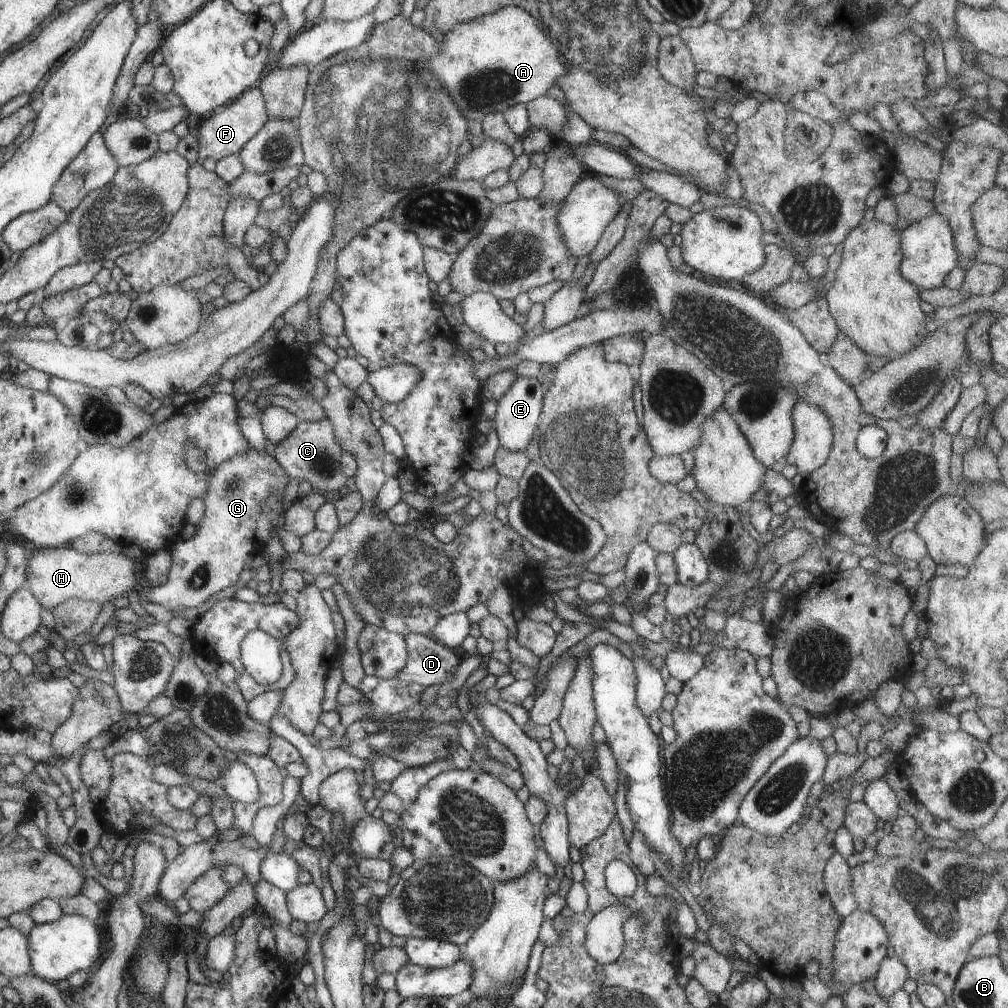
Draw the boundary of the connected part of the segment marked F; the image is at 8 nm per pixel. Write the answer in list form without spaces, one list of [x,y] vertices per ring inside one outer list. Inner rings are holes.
[[[253,87],[245,90],[240,97],[233,100],[232,104],[230,103],[226,108],[220,108],[214,116],[201,124],[196,136],[199,142],[196,162],[201,163],[204,159],[219,161],[229,155],[237,155],[252,138],[257,136],[269,119],[266,98],[260,88]]]

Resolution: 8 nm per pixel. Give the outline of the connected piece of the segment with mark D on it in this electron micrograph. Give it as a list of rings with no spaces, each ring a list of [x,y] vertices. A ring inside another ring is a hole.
[[[409,633],[404,635],[403,638],[408,644],[408,663],[394,679],[406,682],[408,685],[418,683],[424,688],[444,685],[452,680],[455,671],[461,664],[461,660],[450,648],[443,646],[431,636],[422,635],[421,633]]]

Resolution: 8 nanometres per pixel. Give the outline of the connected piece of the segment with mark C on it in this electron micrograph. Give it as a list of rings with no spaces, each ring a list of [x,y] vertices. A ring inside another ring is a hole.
[[[326,416],[320,422],[315,423],[299,421],[290,436],[274,444],[273,457],[288,473],[290,479],[308,480],[313,490],[323,493],[336,492],[345,486],[347,476],[341,471],[340,464],[343,454],[343,448],[335,438],[333,422]]]

